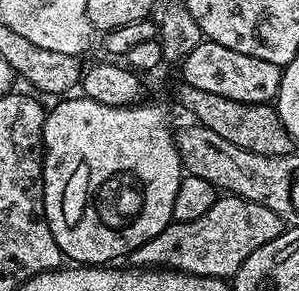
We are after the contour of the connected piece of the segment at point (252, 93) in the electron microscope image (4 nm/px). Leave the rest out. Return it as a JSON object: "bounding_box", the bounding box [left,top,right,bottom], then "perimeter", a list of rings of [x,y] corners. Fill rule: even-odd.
{"bounding_box":[181,41,282,104],"perimeter":[[[202,41],[181,62],[182,82],[217,93],[218,96],[232,98],[233,101],[270,104],[279,94],[282,70],[261,57],[249,57],[245,53],[236,53],[210,41]]]}

